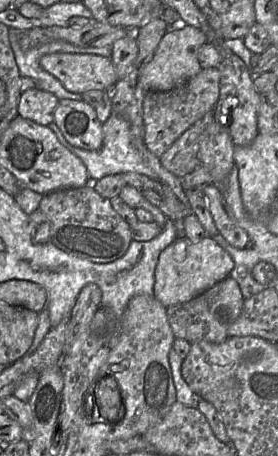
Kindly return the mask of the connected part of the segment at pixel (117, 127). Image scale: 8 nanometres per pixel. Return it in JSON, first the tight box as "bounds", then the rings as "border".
{"bounds":[48,113,188,205],"border":[[[111,113],[107,122],[103,124],[103,145],[96,151],[87,151],[71,145],[54,122],[50,123],[48,127],[55,133],[58,141],[84,163],[92,180],[99,180],[112,174],[138,173],[146,175],[169,186],[174,195],[182,203],[188,205],[185,191],[181,185],[181,179],[168,171],[162,165],[160,158],[152,154],[146,146],[143,148],[137,148],[134,146],[133,135],[131,134],[131,125],[123,117]]]}

